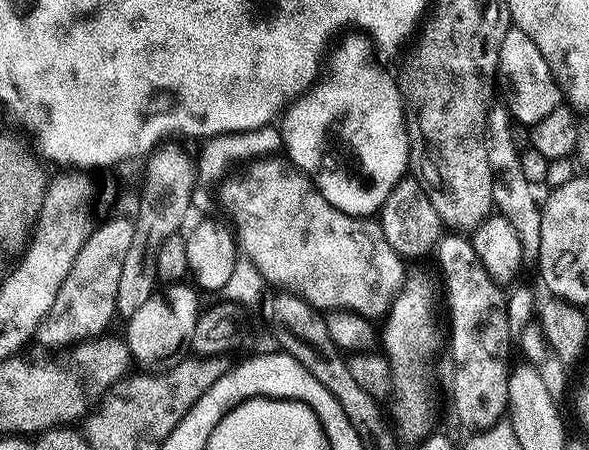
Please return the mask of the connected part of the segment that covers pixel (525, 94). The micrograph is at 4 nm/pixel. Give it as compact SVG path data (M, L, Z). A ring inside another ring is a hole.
M513 25L508 32L504 32L504 40L498 45L496 82L500 94L506 97L502 98L511 119L526 128L534 126L548 112L552 112L552 108L563 105L564 102L562 89L554 83L554 77L548 68L548 60L540 56L540 48L536 48L536 43Z

